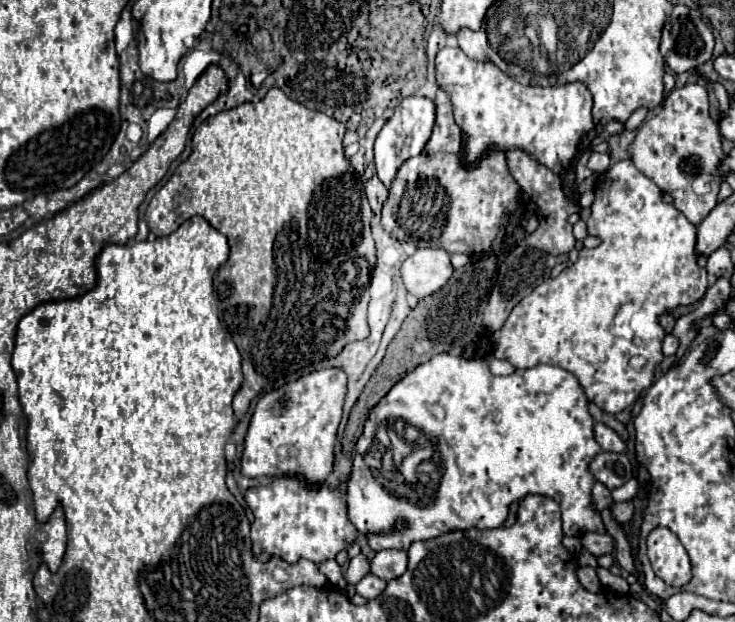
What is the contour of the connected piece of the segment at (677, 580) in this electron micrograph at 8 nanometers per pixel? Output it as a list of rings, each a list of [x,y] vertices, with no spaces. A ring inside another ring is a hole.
[[[652,529],[646,539],[646,545],[652,569],[664,583],[670,583],[672,587],[682,587],[690,581],[688,553],[670,529]]]

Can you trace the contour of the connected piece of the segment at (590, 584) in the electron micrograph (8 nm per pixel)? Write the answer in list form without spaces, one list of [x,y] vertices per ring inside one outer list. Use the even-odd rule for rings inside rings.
[[[580,567],[578,569],[578,579],[584,585],[584,589],[588,589],[590,593],[600,593],[602,591],[602,585],[598,581],[598,575],[596,575],[594,567]]]

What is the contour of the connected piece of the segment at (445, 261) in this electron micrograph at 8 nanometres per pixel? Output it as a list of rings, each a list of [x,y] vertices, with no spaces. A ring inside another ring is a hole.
[[[426,247],[418,249],[412,257],[404,261],[402,279],[406,289],[422,299],[442,289],[452,277],[452,271],[454,269],[450,263],[450,253],[446,249]]]

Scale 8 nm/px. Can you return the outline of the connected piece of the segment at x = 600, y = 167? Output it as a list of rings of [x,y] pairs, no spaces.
[[[592,153],[592,157],[588,159],[588,167],[594,173],[604,173],[610,167],[610,157],[608,153]]]

